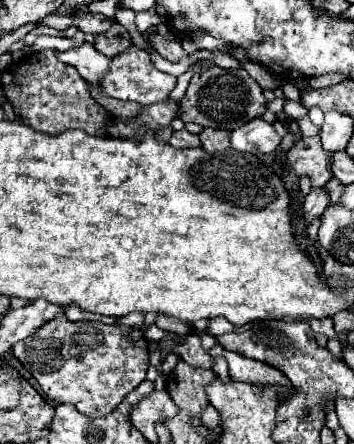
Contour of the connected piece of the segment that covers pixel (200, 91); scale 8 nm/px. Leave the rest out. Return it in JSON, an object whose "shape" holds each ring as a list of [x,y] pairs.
{"shape":[[[217,65],[191,77],[181,105],[181,119],[185,123],[199,123],[203,127],[217,127],[225,131],[233,131],[265,113],[265,97],[259,83],[245,69],[221,69]]]}

